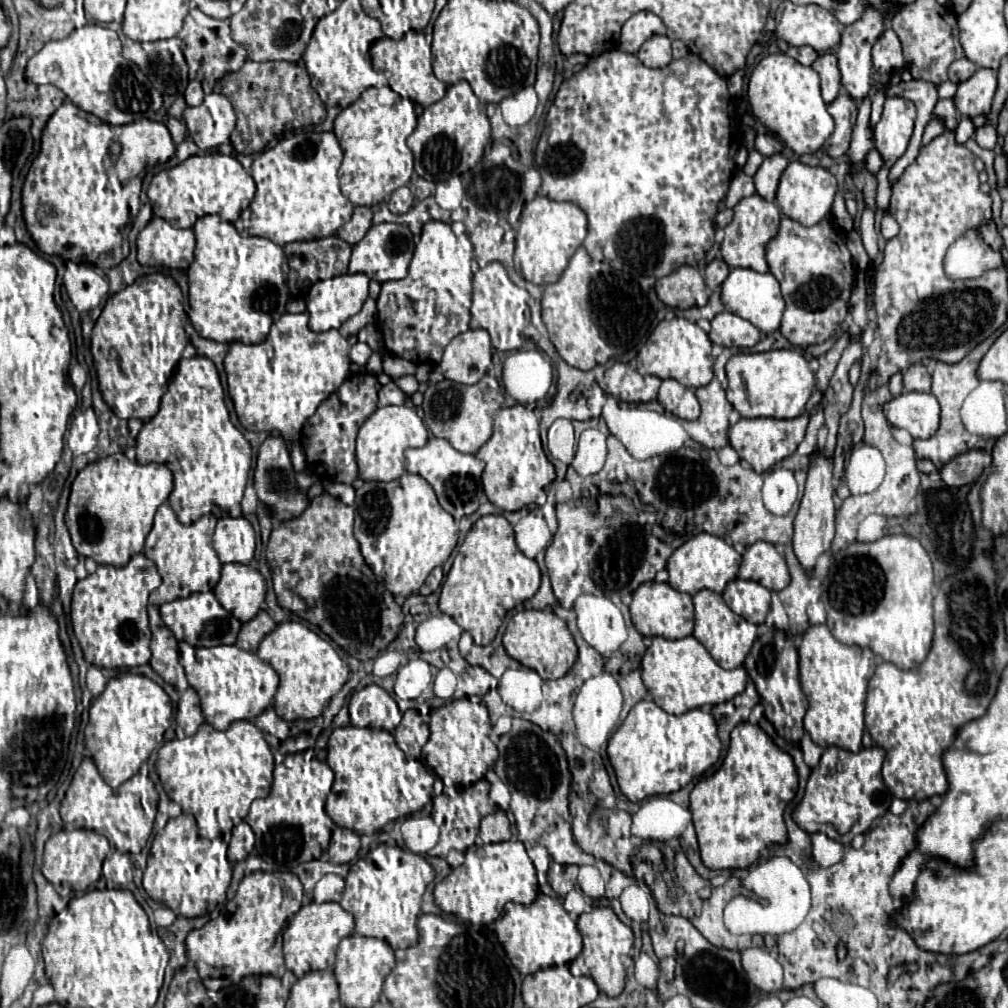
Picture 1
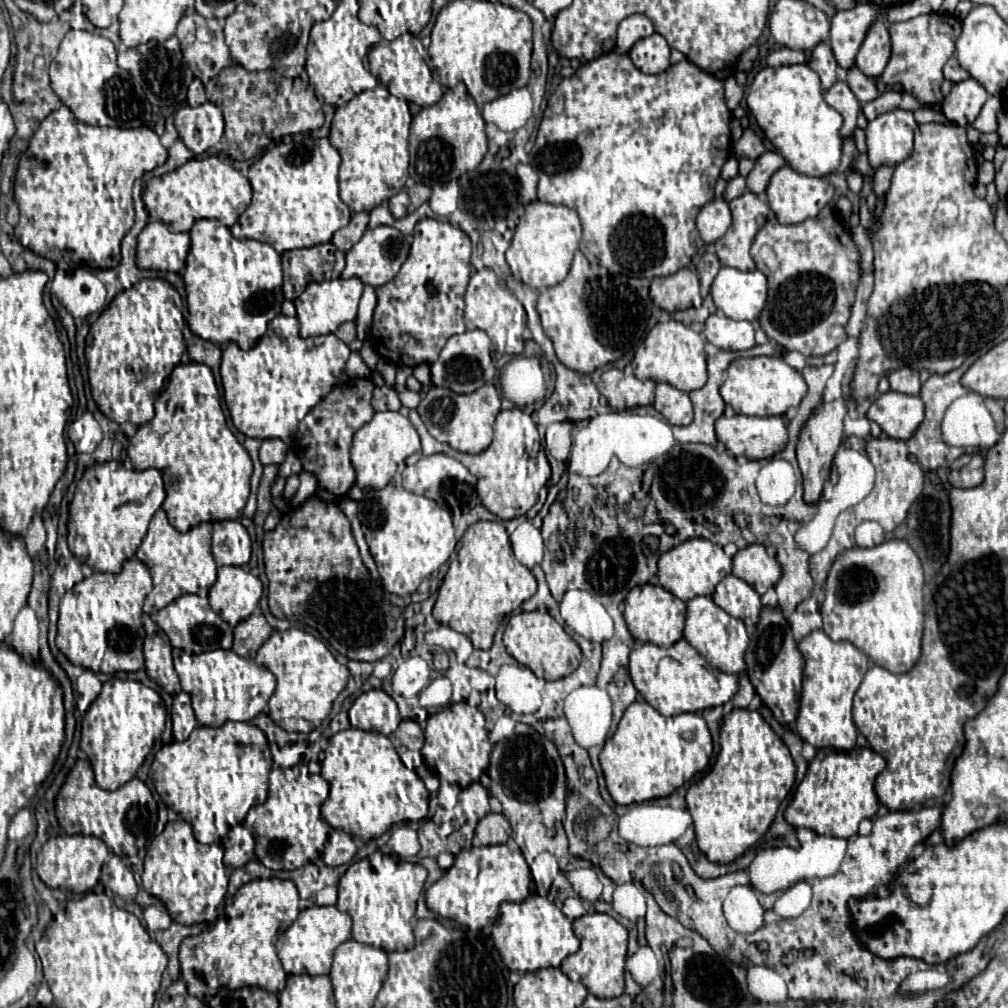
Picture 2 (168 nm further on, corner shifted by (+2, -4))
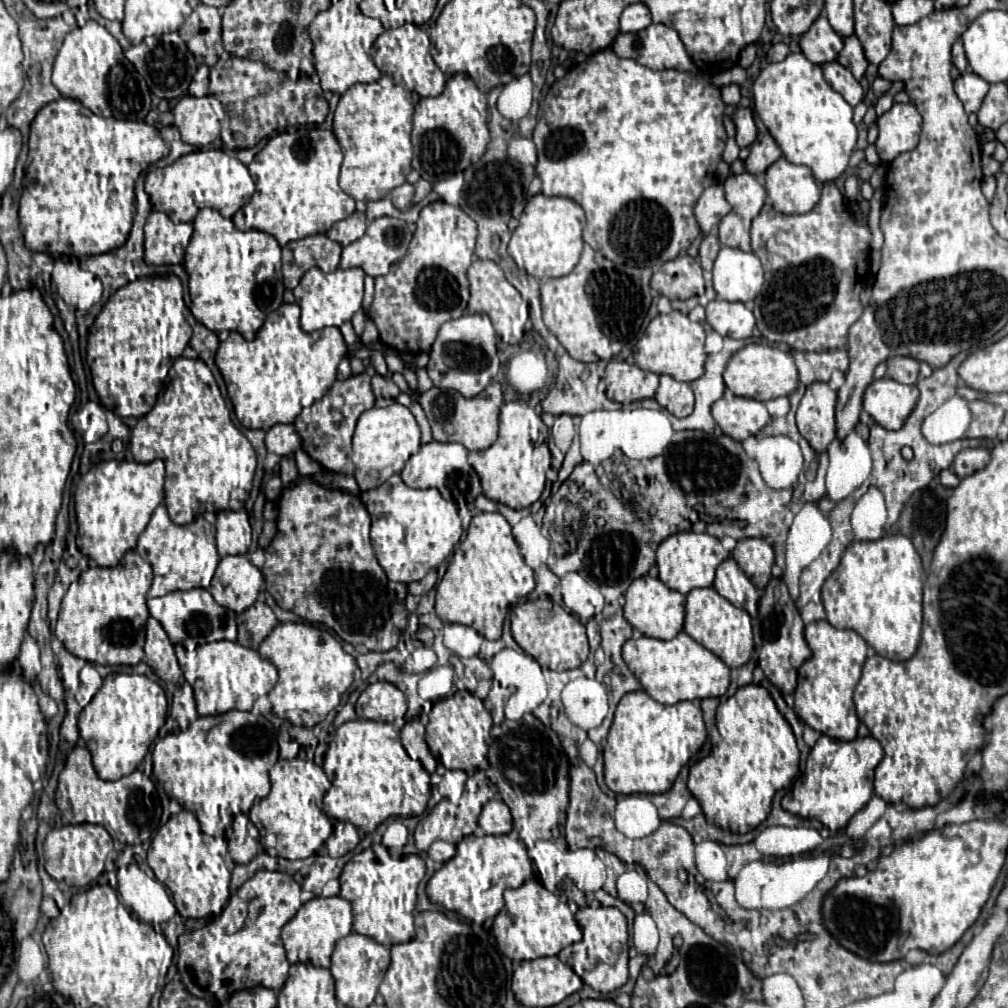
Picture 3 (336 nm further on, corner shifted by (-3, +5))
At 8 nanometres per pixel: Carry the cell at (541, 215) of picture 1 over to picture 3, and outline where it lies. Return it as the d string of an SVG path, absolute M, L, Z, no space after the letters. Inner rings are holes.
M534 195L520 217L516 231L512 233L508 253L514 261L526 269L528 275L542 279L542 277L564 277L570 273L582 253L582 227L584 227L584 209L566 197L548 197L548 195Z

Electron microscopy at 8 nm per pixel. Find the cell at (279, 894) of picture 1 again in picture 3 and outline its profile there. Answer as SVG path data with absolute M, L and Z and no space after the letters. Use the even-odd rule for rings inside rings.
M258 871L250 881L246 881L228 901L218 919L204 925L196 931L186 931L178 939L180 955L178 955L178 973L182 975L182 983L188 993L194 997L202 997L210 1003L224 1003L226 995L232 995L240 989L250 989L256 985L280 991L288 979L290 963L286 959L286 951L280 939L282 927L298 913L302 907L300 901L300 885L288 875L280 871Z

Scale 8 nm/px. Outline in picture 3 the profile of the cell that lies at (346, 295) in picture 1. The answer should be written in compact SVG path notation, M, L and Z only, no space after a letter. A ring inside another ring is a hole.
M310 269L304 273L300 285L294 289L294 297L298 307L302 309L300 325L304 331L312 333L330 325L340 327L344 321L350 321L352 315L360 309L364 295L364 273L362 269L336 269L324 273L320 269Z

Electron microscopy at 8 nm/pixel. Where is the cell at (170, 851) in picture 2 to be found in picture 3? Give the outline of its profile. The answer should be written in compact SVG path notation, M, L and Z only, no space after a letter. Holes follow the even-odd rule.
M180 811L158 829L148 849L148 865L156 879L162 881L174 897L174 905L182 917L217 916L226 905L230 893L230 870L226 867L222 854L227 853L227 840L223 837L210 837L202 833L198 819L190 811Z

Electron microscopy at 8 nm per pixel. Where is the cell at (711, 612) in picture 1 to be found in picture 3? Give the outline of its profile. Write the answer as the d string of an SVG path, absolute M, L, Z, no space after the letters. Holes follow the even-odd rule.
M692 589L686 595L686 619L684 619L684 631L694 637L700 645L704 645L708 651L712 651L716 657L720 657L730 669L742 667L748 663L754 641L752 641L752 625L750 615L744 609L734 607L728 599L720 597L716 589Z

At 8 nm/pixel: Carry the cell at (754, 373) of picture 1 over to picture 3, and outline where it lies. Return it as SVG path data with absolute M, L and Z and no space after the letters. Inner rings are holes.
M750 343L732 355L732 359L724 371L724 383L738 397L748 397L748 399L766 403L770 399L776 399L782 395L792 395L796 391L798 367L794 363L794 357L788 351L772 349L762 343Z

